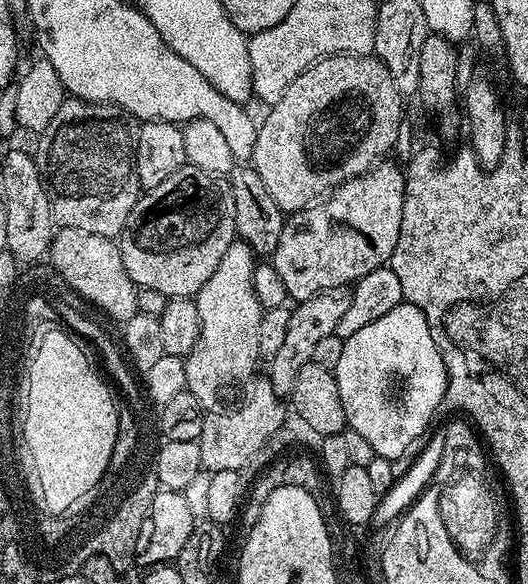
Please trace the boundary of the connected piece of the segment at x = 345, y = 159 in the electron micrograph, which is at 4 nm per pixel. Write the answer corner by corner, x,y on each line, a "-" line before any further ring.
340,53
338,57
324,57
310,69
304,69
283,91
274,105
268,106
269,114
257,127
257,138
251,164
263,179
271,199
288,215
307,209
338,189
344,181
362,177
378,161
388,158
399,135
403,95
395,87
395,79
383,67
376,56
354,57
351,53

